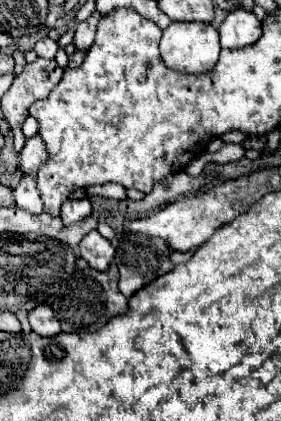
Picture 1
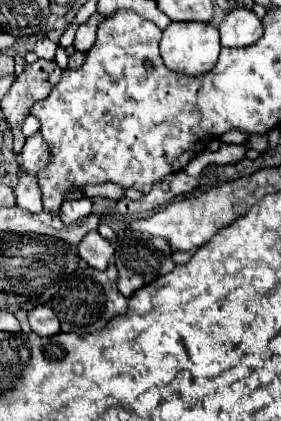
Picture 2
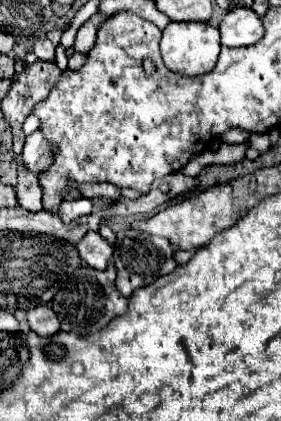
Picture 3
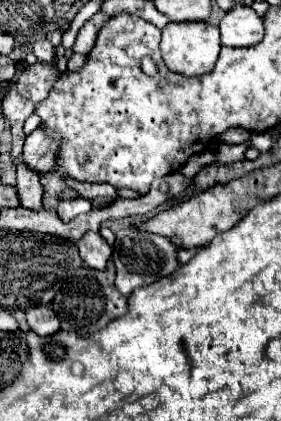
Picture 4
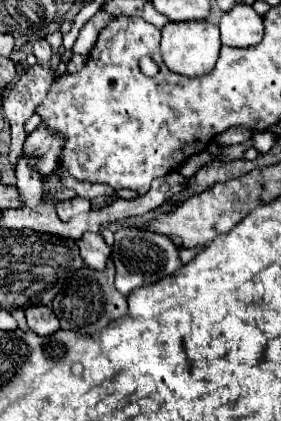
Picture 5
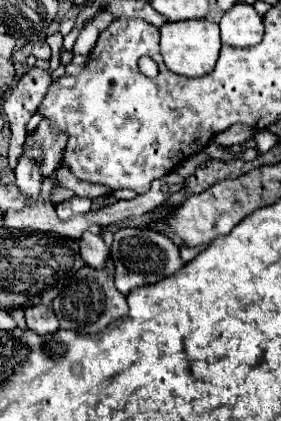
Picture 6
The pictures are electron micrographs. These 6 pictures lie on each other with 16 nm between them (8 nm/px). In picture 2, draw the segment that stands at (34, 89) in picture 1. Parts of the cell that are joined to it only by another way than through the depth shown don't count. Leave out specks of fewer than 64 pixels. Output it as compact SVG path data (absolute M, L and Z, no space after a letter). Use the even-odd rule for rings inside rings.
M36 60L34 64L26 64L24 72L16 76L12 88L2 98L2 112L8 120L14 134L14 154L20 154L26 136L22 134L22 122L30 114L30 108L36 100L44 100L48 92L60 80L62 70L52 60Z

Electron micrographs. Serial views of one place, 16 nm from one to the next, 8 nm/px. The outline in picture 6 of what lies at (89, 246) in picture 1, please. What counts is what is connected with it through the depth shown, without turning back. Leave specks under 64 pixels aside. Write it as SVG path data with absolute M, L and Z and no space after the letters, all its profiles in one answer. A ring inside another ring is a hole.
M84 232L84 236L80 236L78 244L80 244L80 254L88 266L104 268L104 262L108 258L108 248L106 248L104 240L100 238L100 234Z

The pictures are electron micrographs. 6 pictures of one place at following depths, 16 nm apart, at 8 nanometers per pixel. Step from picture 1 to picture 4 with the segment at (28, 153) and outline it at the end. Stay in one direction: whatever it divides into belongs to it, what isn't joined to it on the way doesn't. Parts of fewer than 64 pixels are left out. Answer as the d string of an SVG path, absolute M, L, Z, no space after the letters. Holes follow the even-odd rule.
M38 126L38 130L26 138L22 158L36 172L48 172L48 168L56 164L56 140L44 136L44 126Z

